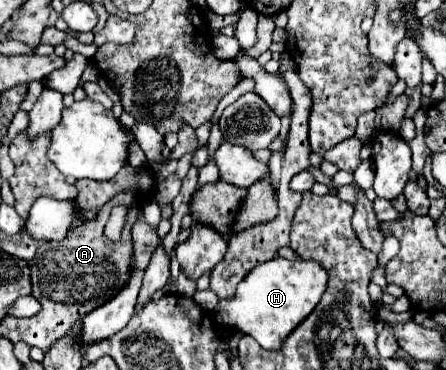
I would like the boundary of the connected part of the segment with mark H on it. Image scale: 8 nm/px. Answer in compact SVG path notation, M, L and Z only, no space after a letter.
M272 259L254 267L238 285L234 299L220 301L214 309L218 323L226 323L254 337L264 349L278 351L286 337L314 311L328 283L328 273L316 261Z

